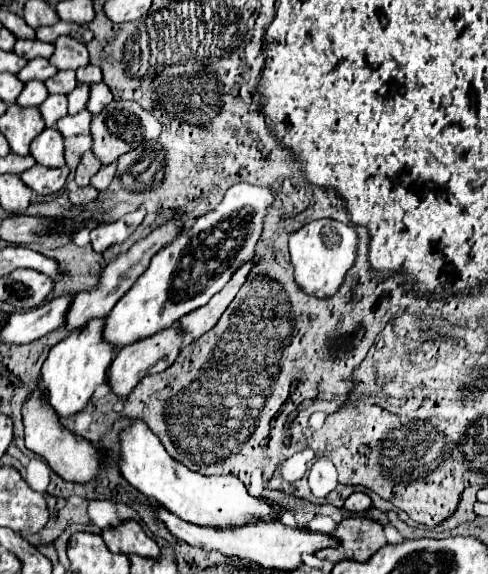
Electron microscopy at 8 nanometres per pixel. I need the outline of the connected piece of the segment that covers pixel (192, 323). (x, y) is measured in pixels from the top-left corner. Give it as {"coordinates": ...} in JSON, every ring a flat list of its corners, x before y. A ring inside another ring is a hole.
{"coordinates":[[254,257,254,259,248,261,248,263,244,263,244,265,234,273,234,277,226,283,226,287,224,287,220,293,216,293,204,307,200,307,200,309,196,309,196,311,192,311,190,315,184,315,184,317,180,319,180,329,188,335,188,339,198,339,198,337,202,337,206,331,210,331,210,329,218,323,220,315,228,309,228,305,230,305,232,299,236,297,238,289,240,289,242,283,246,281,248,271,250,271,256,263,258,263,258,257]]}

